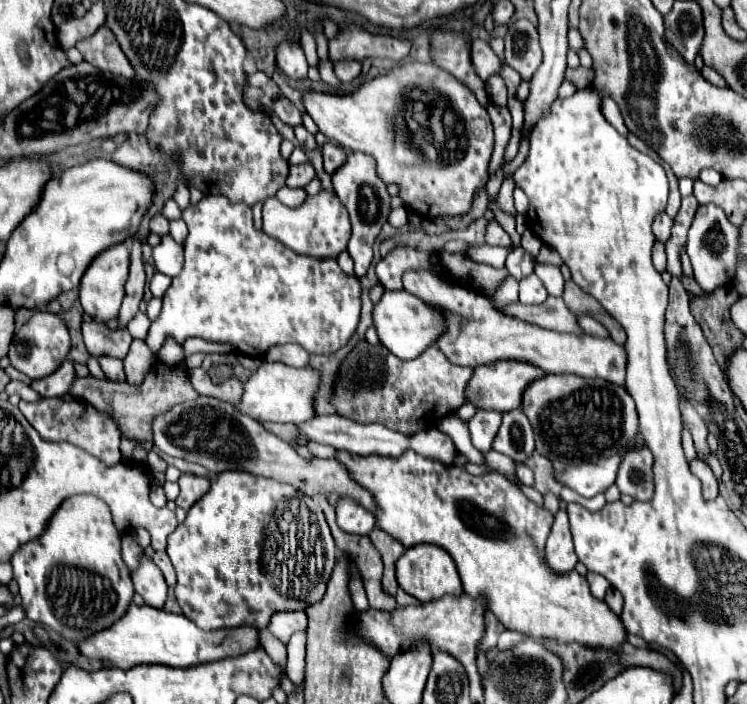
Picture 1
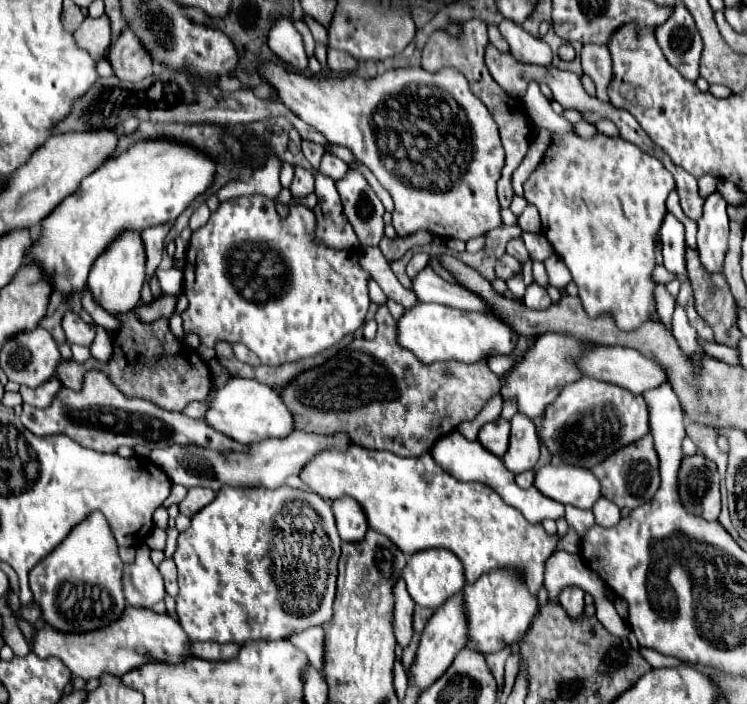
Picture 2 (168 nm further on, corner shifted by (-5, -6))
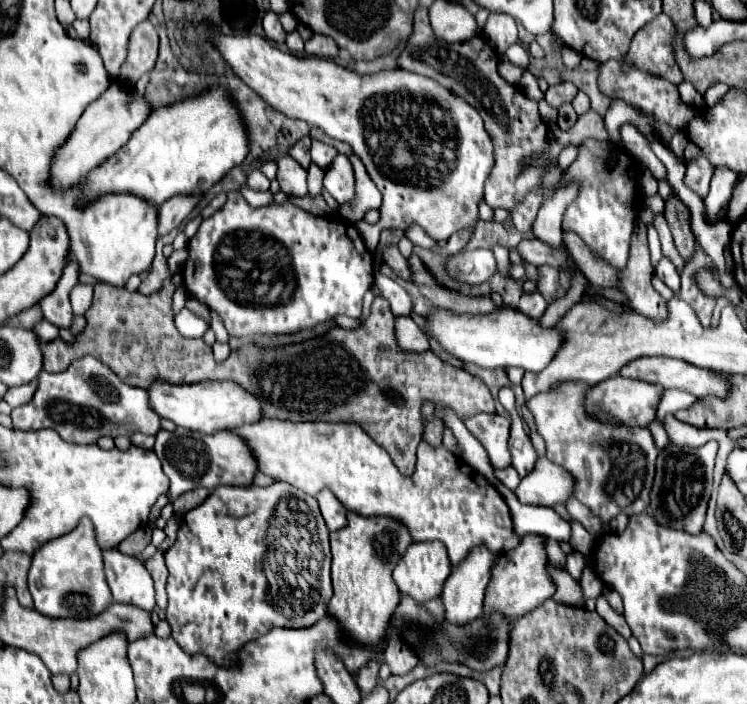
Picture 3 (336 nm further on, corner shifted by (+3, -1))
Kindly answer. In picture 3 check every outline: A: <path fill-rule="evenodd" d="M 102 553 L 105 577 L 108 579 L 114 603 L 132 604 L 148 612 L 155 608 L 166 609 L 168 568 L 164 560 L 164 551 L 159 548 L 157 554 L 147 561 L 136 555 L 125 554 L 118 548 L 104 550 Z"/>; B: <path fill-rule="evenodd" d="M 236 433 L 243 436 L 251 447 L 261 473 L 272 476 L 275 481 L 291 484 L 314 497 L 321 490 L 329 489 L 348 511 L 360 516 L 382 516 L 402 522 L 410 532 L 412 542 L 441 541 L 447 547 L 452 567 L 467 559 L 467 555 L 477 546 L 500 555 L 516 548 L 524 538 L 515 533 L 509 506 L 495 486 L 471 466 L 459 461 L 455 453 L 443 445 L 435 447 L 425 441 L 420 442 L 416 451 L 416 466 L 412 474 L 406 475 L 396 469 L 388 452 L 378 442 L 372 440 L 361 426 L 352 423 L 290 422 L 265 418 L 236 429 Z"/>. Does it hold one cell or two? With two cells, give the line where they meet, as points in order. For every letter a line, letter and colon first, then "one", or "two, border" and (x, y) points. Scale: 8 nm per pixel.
A: two, border (145, 561), (144, 565), (153, 580), (156, 607)
B: one

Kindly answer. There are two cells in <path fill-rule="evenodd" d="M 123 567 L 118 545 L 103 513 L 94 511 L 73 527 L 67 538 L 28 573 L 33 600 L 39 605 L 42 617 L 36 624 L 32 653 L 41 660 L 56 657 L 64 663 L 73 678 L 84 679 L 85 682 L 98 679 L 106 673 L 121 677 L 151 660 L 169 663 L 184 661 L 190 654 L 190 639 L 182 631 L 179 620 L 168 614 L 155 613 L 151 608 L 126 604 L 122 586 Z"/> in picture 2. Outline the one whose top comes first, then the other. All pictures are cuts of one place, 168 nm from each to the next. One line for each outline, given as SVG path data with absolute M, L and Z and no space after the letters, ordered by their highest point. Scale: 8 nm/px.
M94 511L78 523L67 538L46 558L39 560L28 573L28 584L33 600L39 605L42 622L67 633L99 630L121 617L126 599L123 593L122 573L124 563L118 553L118 545L103 513Z
M126 604L119 619L106 627L99 627L99 630L67 633L40 621L36 624L31 651L41 660L56 657L64 663L73 678L87 682L106 673L121 677L151 660L180 663L190 654L189 642L187 633L182 631L176 618L155 613L151 608Z

